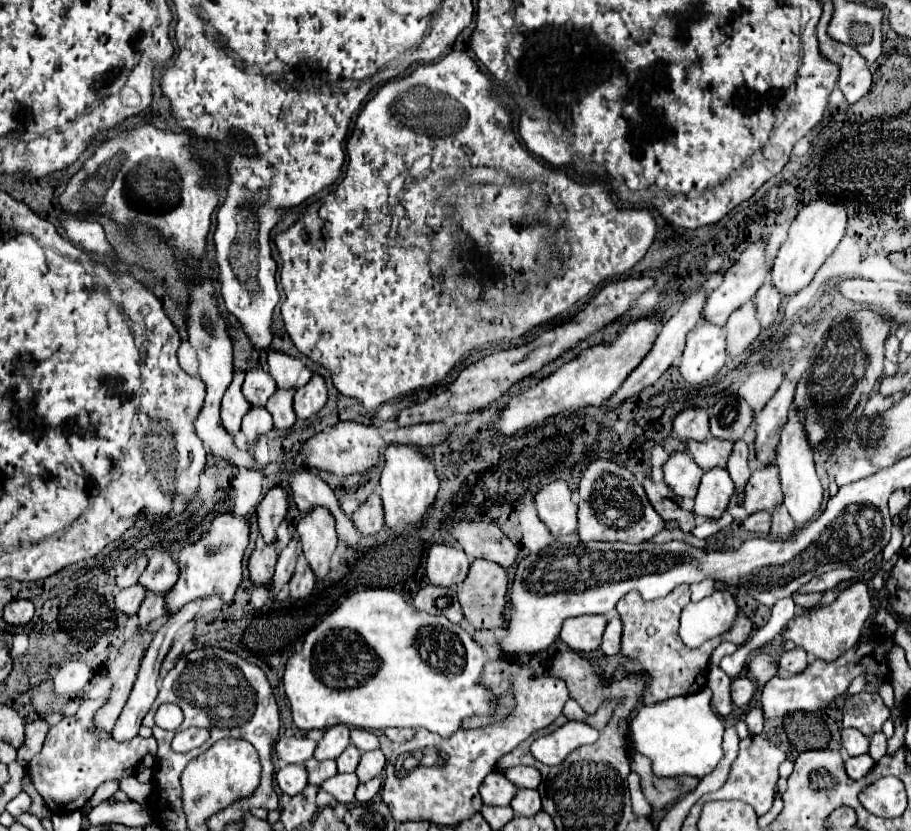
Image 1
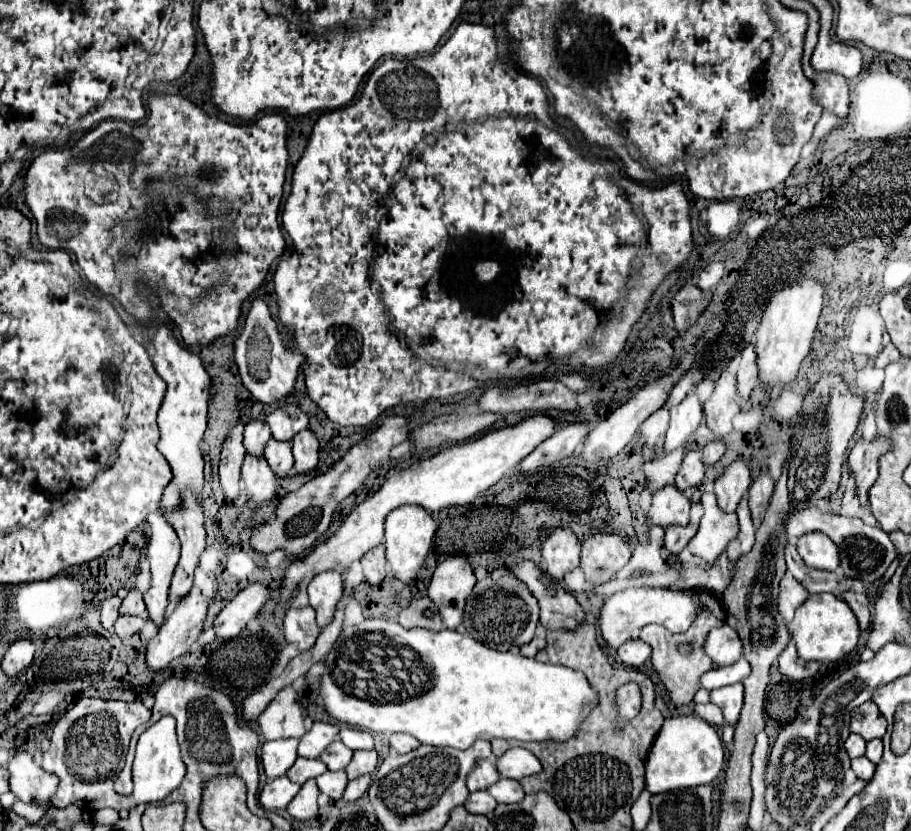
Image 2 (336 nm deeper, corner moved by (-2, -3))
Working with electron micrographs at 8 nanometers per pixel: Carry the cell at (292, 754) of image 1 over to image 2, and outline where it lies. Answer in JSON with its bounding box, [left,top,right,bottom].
[260,739,298,779]

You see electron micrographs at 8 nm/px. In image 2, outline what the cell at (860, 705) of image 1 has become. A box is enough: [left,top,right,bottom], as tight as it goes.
[850,701,886,741]

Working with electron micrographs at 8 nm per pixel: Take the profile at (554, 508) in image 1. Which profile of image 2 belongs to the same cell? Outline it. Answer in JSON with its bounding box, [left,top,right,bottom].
[542,527,580,581]

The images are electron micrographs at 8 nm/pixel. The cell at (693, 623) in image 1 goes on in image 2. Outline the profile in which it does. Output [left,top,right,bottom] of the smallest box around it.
[704,623,742,667]

